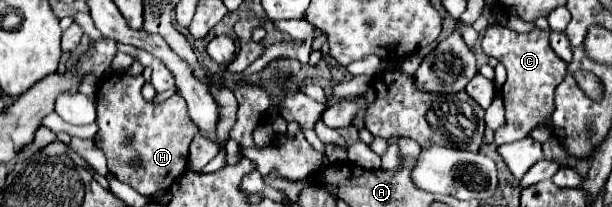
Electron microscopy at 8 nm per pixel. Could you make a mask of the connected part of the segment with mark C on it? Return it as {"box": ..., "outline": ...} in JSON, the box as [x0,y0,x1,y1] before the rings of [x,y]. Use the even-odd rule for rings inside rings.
{"box":[481,25,567,145],"outline":[[[491,25],[481,39],[481,47],[489,57],[495,57],[507,67],[507,81],[501,89],[507,111],[507,127],[497,129],[495,133],[495,143],[503,145],[529,135],[533,127],[541,125],[543,119],[553,113],[555,87],[567,75],[567,63],[559,59],[551,49],[549,31],[541,29],[533,29],[529,33],[515,33],[501,25]]]}

